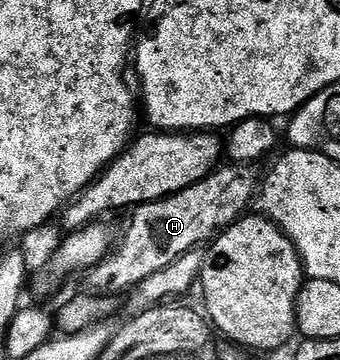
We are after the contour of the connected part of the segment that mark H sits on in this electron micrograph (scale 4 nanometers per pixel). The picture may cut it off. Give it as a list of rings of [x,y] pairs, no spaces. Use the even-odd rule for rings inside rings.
[[[229,163],[226,166],[226,169],[214,169],[199,183],[172,193],[162,201],[149,201],[146,205],[136,206],[125,234],[122,237],[120,234],[109,256],[84,274],[83,280],[89,288],[86,290],[93,295],[128,294],[139,283],[143,283],[143,279],[151,279],[155,271],[163,271],[163,267],[175,263],[175,259],[184,253],[201,249],[206,243],[212,242],[222,229],[228,229],[248,210],[245,209],[248,205],[254,204],[259,177],[249,170],[252,168],[248,164]]]

